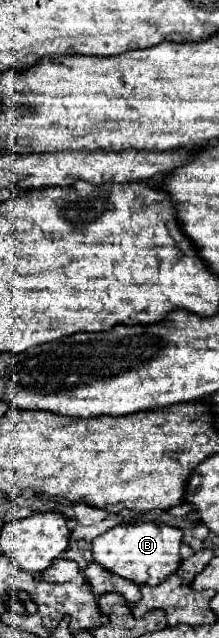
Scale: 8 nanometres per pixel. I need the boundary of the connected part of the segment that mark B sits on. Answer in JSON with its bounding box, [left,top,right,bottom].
[92,522,182,586]

